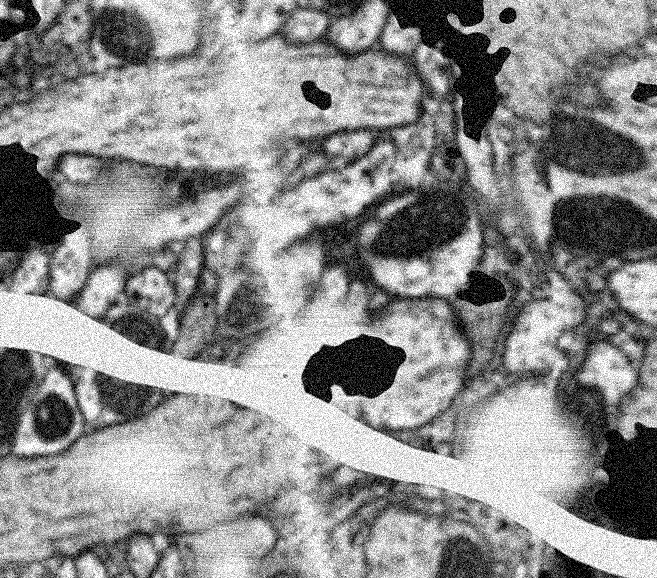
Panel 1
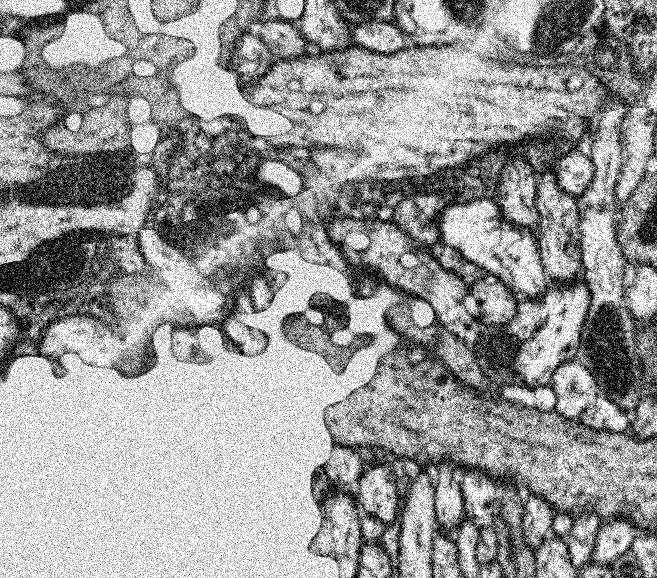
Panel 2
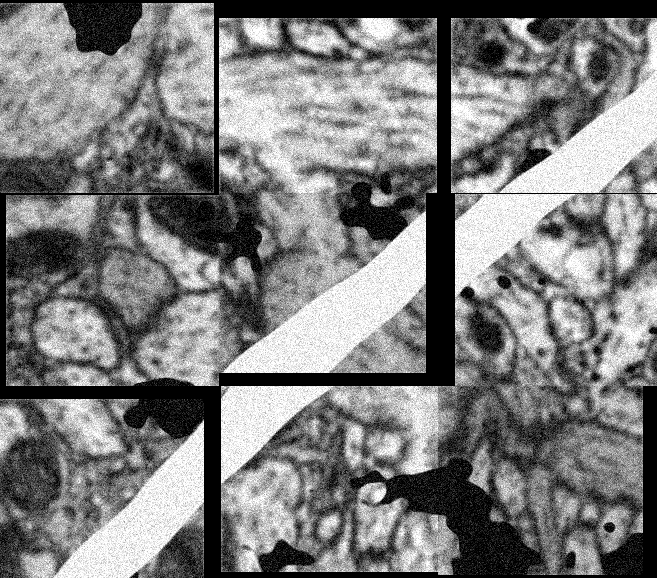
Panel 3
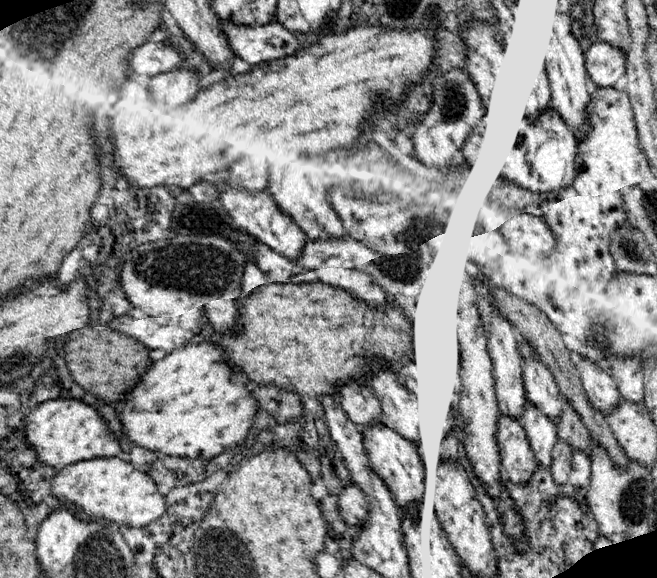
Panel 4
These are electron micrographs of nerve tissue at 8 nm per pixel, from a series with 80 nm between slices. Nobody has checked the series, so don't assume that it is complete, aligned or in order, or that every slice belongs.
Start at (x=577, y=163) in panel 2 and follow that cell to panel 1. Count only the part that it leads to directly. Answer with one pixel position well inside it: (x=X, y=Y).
(x=80, y=169)

